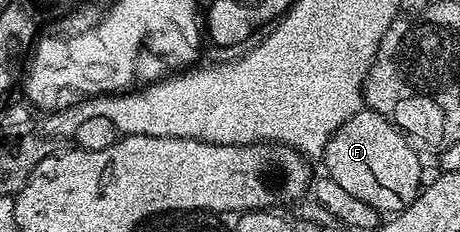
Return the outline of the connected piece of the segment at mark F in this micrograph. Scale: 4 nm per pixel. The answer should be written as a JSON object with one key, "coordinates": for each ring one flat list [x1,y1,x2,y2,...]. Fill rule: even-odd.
{"coordinates":[[363,109,348,117,348,121,344,121,344,125,340,125,334,131,334,136,328,141,324,152,324,160,326,159,324,171,332,181,336,181,336,185,344,189,344,193,352,193,352,197,364,201,364,205,372,205,372,209,379,213,397,213,412,205,424,183,422,163,414,150,415,144,383,115]]}

